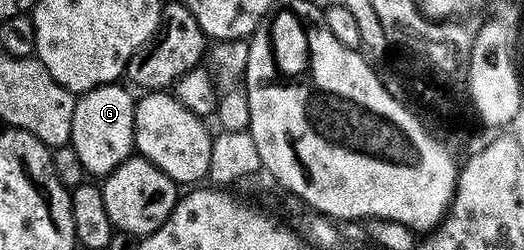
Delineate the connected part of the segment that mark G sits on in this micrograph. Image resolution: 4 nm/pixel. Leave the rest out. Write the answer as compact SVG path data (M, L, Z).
M116 82L113 84L103 84L99 88L94 88L88 92L82 93L75 101L75 109L73 110L73 130L71 131L71 148L77 150L77 154L81 158L81 166L85 166L85 170L92 177L95 178L105 178L110 174L117 166L121 166L127 160L130 160L133 153L135 152L135 102L136 97L134 95L130 96L125 89L122 88L122 83Z

